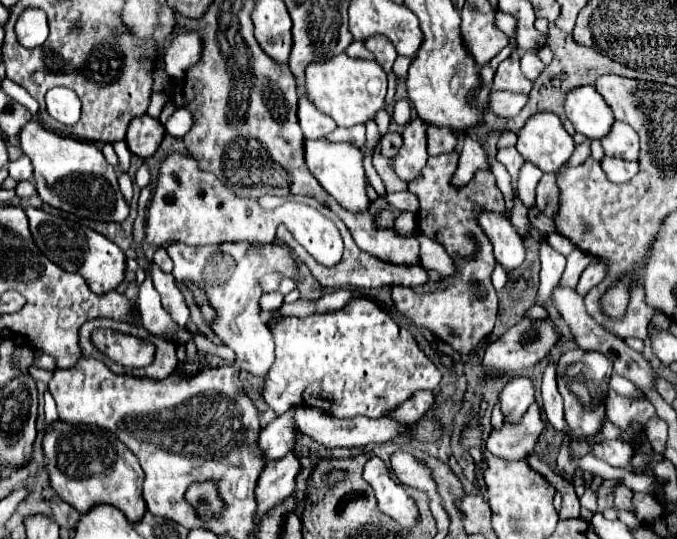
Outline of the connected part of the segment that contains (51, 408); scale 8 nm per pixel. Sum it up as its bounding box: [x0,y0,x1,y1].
[44,392,58,424]

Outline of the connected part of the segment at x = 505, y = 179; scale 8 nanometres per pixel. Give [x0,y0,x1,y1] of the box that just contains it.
[490,158,513,219]

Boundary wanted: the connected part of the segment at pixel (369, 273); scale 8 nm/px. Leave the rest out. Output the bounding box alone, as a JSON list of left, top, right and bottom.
[276,208,428,288]

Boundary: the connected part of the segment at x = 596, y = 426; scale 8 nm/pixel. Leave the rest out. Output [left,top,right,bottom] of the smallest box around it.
[556,348,612,438]

